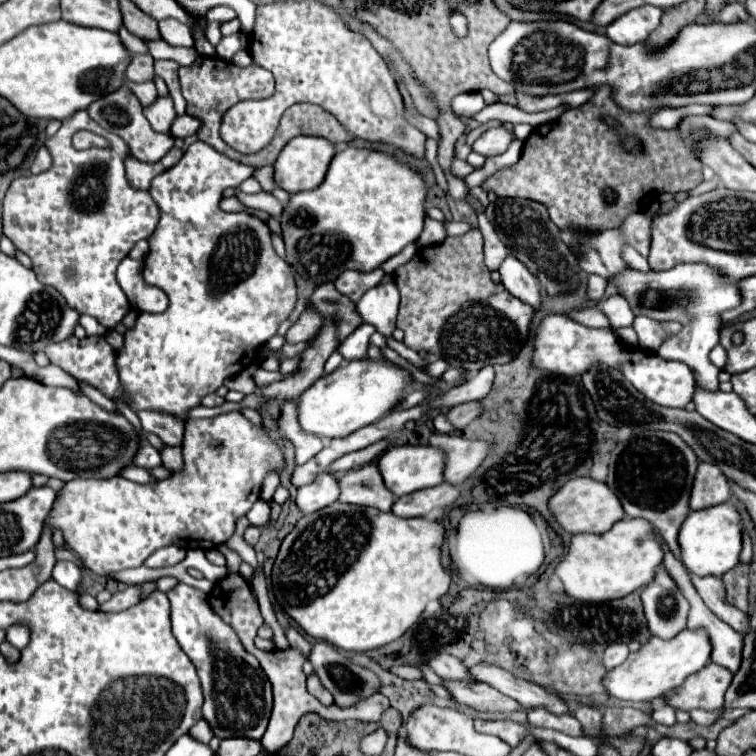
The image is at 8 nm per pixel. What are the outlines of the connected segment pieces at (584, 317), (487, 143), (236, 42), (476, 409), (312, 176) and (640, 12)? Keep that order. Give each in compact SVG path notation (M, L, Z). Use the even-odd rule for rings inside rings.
M594 305L582 311L571 310L567 315L578 323L593 328L611 328L608 318Z
M498 126L498 128L490 128L486 130L476 142L474 142L474 150L484 154L484 156L496 156L496 154L502 154L510 142L514 140L514 136L510 134L510 130L506 130L504 126Z
M236 34L236 36L222 36L222 40L216 46L216 54L220 58L230 60L234 56L234 52L238 52L238 48L240 48L240 34Z
M466 402L466 404L454 406L452 410L448 410L448 414L450 414L450 424L454 426L454 430L464 430L474 418L482 414L482 406L480 402Z
M296 136L296 138L292 138L284 146L284 150L280 152L280 156L274 164L276 186L290 192L290 194L304 192L304 190L316 190L322 184L322 180L326 178L328 166L330 166L336 152L338 152L338 148L326 138L318 138L318 136Z
M640 6L634 8L612 24L608 24L608 38L622 46L634 46L638 42L646 42L652 30L658 28L662 16L662 8L656 6Z

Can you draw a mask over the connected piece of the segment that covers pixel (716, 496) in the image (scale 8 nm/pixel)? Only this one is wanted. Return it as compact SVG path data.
M700 462L694 486L692 486L692 498L690 498L690 510L702 510L714 504L722 504L730 498L732 488L728 478L718 470L718 466Z

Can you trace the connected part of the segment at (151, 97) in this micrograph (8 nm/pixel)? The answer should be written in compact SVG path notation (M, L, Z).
M128 82L128 86L130 86L130 90L138 96L140 104L142 104L144 108L152 106L152 104L156 102L156 98L158 98L158 94L156 94L156 86L154 86L152 82L144 82L144 84L134 84L134 82Z

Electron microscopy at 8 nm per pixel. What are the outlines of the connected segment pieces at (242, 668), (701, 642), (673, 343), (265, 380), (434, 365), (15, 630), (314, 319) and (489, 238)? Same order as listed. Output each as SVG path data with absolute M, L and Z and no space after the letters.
M180 582L176 588L166 592L166 596L170 600L172 633L196 666L204 690L202 712L210 722L214 736L260 740L272 712L272 686L258 660L244 650L234 628L210 608L208 594Z
M682 630L682 634L662 640L662 638L650 638L636 654L632 652L628 660L610 670L604 678L604 686L610 696L630 702L652 702L654 698L678 688L684 678L698 672L710 662L710 638L706 638L706 630Z
M680 264L664 272L624 270L622 274L616 274L610 284L614 284L618 292L628 300L634 314L644 314L656 322L682 322L682 332L668 336L658 348L658 354L666 360L686 362L700 388L710 392L720 390L720 368L708 360L708 352L718 344L718 334L722 328L720 312L736 308L740 304L738 282L724 282L724 278L716 270L710 270L706 264Z
M260 367L255 372L255 374L253 376L253 380L256 384L256 386L258 388L261 388L261 387L266 386L274 381L283 380L284 378L294 374L294 372L295 371L289 373L288 375L285 375L285 374L282 374L280 371L268 372Z
M439 358L435 361L430 362L422 371L432 377L441 377L447 369L448 363L446 360Z
M12 624L6 632L6 638L10 640L10 644L22 650L30 642L30 628L26 624Z
M306 308L304 314L300 316L300 320L288 330L288 334L286 334L286 342L290 342L290 344L308 342L312 336L318 334L320 326L322 326L322 318L320 318L320 314L316 314L314 310Z
M482 212L478 214L478 228L480 228L482 236L484 236L484 262L486 262L486 266L490 270L498 270L502 260L508 256L508 250L502 244L502 240L498 238L498 234L492 228L486 214L482 214Z

